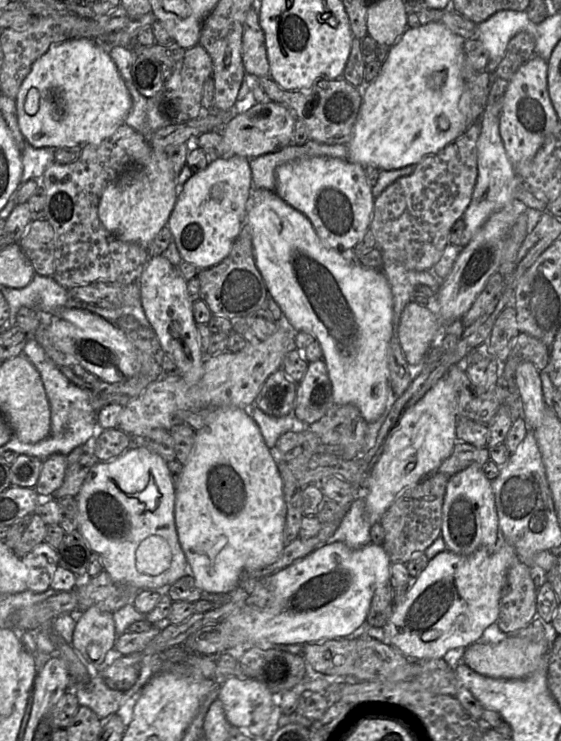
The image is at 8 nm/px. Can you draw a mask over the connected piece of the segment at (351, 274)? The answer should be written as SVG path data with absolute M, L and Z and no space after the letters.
M253 183L252 198L247 200L246 220L251 228L253 256L257 269L259 270L269 295L279 305L281 311L286 316L294 329L298 332L307 332L314 335L319 341L323 361L326 363L328 375L332 384L333 399L335 406L352 404L356 406L361 416L367 422L374 422L381 416L387 414L396 400L389 384L389 368L388 368L388 347L393 336L393 294L389 282L382 270L367 268L358 262L352 262L345 256L328 246L317 235L311 221L301 212L287 204L275 190L255 188Z

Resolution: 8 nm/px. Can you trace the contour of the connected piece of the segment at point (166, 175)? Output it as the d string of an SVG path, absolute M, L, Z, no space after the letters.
M152 150L149 162L132 169L103 191L98 217L103 227L115 238L148 247L158 232L167 225L177 200L177 178L165 151Z

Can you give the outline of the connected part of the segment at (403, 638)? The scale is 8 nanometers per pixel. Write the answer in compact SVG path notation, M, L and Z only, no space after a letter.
M501 540L495 550L479 549L470 555L459 555L449 550L444 550L434 556L425 570L416 578L413 579L412 586L407 592L401 604L394 607L392 614L384 626L386 641L396 648L399 652L410 659L441 659L444 655L454 648L466 648L471 644L478 642L484 631L492 624L497 624L500 613L500 605L502 592L506 583L506 577L511 564L518 559L516 550L509 542Z

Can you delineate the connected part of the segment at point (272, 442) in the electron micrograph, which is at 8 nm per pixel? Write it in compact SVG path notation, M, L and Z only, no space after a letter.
M252 405L248 412L257 423L276 464L285 461L285 456L276 447L277 440L286 432L302 431L303 428L306 428L306 425L299 421L294 413L282 417L270 416L256 405Z

